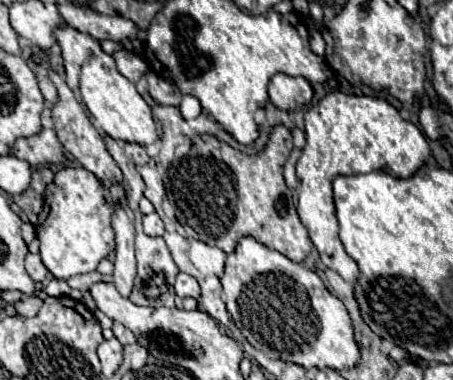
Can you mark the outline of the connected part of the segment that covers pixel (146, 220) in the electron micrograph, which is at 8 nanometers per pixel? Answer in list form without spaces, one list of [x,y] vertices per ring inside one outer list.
[[[156,211],[150,213],[150,215],[144,215],[144,217],[142,217],[142,223],[144,223],[144,233],[146,233],[146,235],[156,237],[156,235],[162,235],[162,233],[164,233],[164,223],[162,223],[162,219],[158,217]]]

